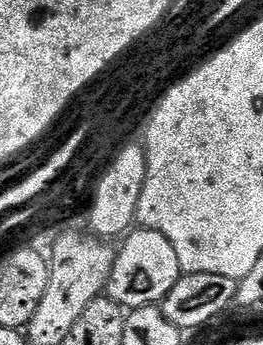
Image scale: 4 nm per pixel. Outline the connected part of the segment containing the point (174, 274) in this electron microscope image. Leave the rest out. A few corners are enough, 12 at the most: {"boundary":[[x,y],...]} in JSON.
{"boundary":[[161,232],[118,247],[106,297],[127,310],[162,303],[181,277]]}

